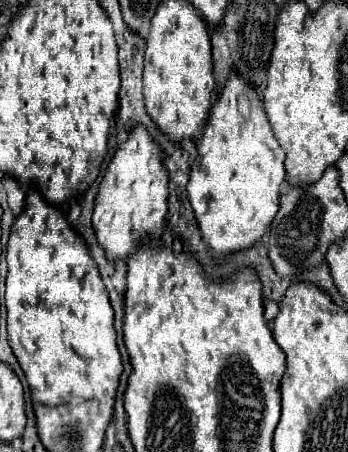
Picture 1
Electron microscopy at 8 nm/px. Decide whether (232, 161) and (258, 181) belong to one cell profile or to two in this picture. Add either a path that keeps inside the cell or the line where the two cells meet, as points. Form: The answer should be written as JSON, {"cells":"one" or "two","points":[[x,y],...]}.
{"cells":"one","points":[[241,169]]}

